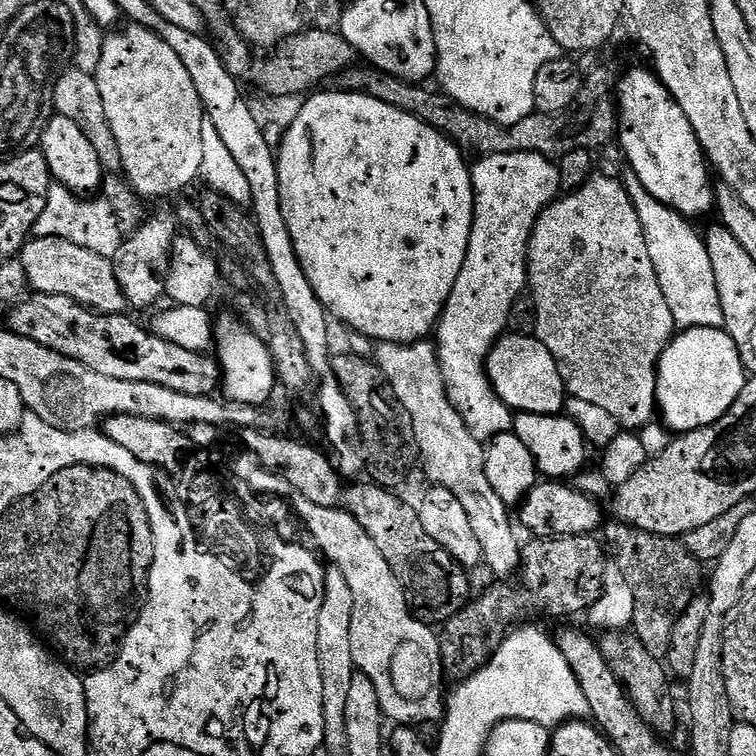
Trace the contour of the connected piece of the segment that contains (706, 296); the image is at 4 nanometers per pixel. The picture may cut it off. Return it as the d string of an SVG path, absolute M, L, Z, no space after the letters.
M629 167L623 169L624 176L622 175L622 183L624 189L628 191L628 196L632 200L634 210L638 214L638 222L642 222L642 230L644 231L644 237L646 238L646 250L650 254L650 262L654 262L654 274L658 274L658 286L662 286L662 294L666 294L666 306L670 306L670 314L674 314L674 322L677 329L683 330L685 328L723 328L724 327L724 315L722 314L722 302L718 298L718 286L714 282L714 266L712 265L712 253L709 245L691 228L689 221L683 216L674 211L672 208L668 208L662 202L658 202L658 198L654 198L650 194L650 190L646 190L646 186L642 186L642 182L638 182L638 174L634 174L634 170Z

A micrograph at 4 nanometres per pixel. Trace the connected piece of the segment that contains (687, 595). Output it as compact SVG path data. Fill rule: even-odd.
M611 523L603 525L602 540L614 566L622 570L626 582L630 582L630 590L634 590L631 631L640 639L642 646L646 646L648 653L663 661L674 634L674 622L682 618L692 599L701 595L706 580L705 573L704 576L700 573L702 565L694 558L694 554L686 550L683 539L643 532L633 524Z

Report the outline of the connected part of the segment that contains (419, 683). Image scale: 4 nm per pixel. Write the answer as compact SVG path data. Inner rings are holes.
M296 496L294 502L295 515L296 512L300 515L309 534L316 539L315 547L322 553L323 559L342 570L342 574L346 574L346 582L350 582L350 590L354 593L350 647L357 673L374 682L378 706L384 712L385 721L396 726L435 725L443 721L446 677L439 635L413 614L398 578L394 578L394 570L390 570L378 546L374 546L370 534L358 526L358 518L343 508L314 506L314 502L301 496Z

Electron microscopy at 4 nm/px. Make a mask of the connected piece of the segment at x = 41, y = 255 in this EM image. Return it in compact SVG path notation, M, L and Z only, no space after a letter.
M36 236L29 239L24 245L19 257L21 266L26 270L29 289L33 293L58 294L71 300L76 300L93 312L116 314L125 307L126 301L120 295L120 287L114 278L114 270L109 257L102 254L94 254L94 250L86 250L82 246L74 246L74 242L66 242L66 238L50 238L49 236Z

